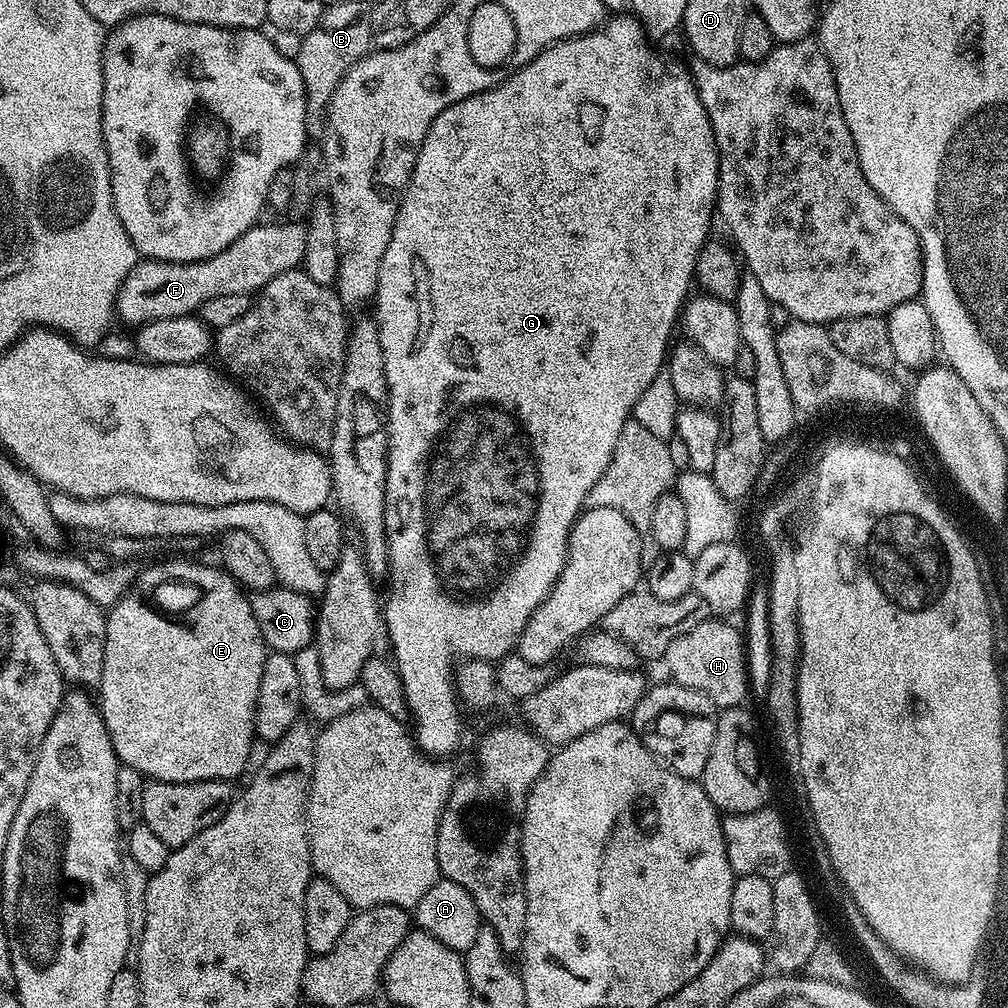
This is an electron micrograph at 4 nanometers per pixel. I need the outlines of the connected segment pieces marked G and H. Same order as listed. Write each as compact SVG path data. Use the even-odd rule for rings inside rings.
M627 14L627 15L628 15L628 16L616 16L616 17L614 17L614 18L613 18L613 20L612 20L612 17L611 17L611 19L609 19L609 20L608 20L608 21L607 21L607 23L605 23L605 24L604 24L604 25L603 25L603 26L601 26L601 27L599 27L599 28L597 28L597 29L596 29L596 31L595 31L595 32L589 32L589 33L588 33L588 35L586 35L586 36L575 36L575 37L574 37L574 38L570 38L570 39L569 39L569 40L557 40L557 41L556 41L556 43L554 43L554 44L551 44L551 45L550 45L550 47L549 47L549 48L547 48L547 49L546 49L546 50L542 50L542 54L538 54L538 58L534 58L534 59L533 59L533 60L532 60L532 61L531 61L531 62L529 62L529 64L527 64L527 65L526 65L526 66L522 66L522 67L521 67L521 68L518 68L518 69L515 69L515 71L513 71L513 72L512 72L512 73L511 73L511 74L512 74L512 75L513 75L513 76L508 76L508 77L506 77L506 78L505 78L505 80L503 80L503 79L501 79L501 80L500 80L500 81L499 81L499 82L498 82L498 83L497 83L497 84L495 84L495 85L494 85L494 86L493 86L493 88L491 88L491 89L490 89L490 90L486 90L486 91L485 91L485 92L479 92L479 93L478 93L478 94L474 94L474 95L473 95L473 96L471 96L471 97L470 97L470 98L466 98L466 99L465 99L465 100L463 100L463 101L462 101L462 102L458 102L458 103L457 103L457 104L455 104L455 105L454 105L454 106L450 106L450 107L449 107L449 108L447 108L447 109L446 109L446 110L442 110L442 114L438 114L438 118L434 118L434 122L433 122L433 123L432 123L432 124L431 124L431 126L430 126L430 127L429 127L429 128L428 128L428 133L427 133L427 134L425 134L425 135L424 135L424 141L423 141L423 142L422 142L422 146L421 146L421 147L420 147L420 149L419 149L419 150L418 150L418 158L417 158L417 159L416 159L416 161L415 161L415 162L414 162L414 170L413 170L413 171L412 171L412 176L411 176L411 177L410 177L410 178L409 178L409 179L408 179L408 188L407 188L407 190L405 190L405 191L404 191L404 198L403 198L403 200L401 200L401 201L400 201L400 211L399 211L399 212L397 212L397 213L396 213L396 225L395 225L395 226L394 226L394 234L393 234L393 235L392 235L392 237L391 237L391 238L390 238L390 246L386 246L386 254L385 254L385 255L384 255L384 257L383 257L383 258L382 258L382 266L381 266L381 267L380 267L380 273L379 273L379 274L378 274L378 286L377 286L377 287L376 287L376 295L375 295L375 297L374 297L374 305L375 305L375 304L376 304L376 313L374 313L374 319L375 319L375 321L376 321L376 329L378 329L378 331L380 331L380 341L381 341L381 342L382 342L382 358L383 358L383 359L384 359L384 365L385 365L385 366L386 366L386 382L387 382L387 383L388 383L388 465L387 465L387 466L386 466L386 502L385 502L385 503L384 503L384 525L385 525L385 526L386 526L386 538L387 538L387 539L388 539L388 570L387 570L387 573L386 573L386 581L387 581L387 580L388 580L388 597L386 597L386 598L385 598L385 597L383 597L383 600L382 600L382 628L383 628L383 631L384 631L384 632L385 632L385 633L386 633L386 632L387 632L387 631L388 631L388 640L389 640L389 642L390 642L390 643L392 643L392 656L393 656L393 657L392 657L392 656L391 656L391 659L392 659L392 660L393 660L393 661L394 661L394 667L395 667L395 669L396 669L396 672L397 672L397 674L399 674L399 675L400 675L400 682L401 682L401 684L402 684L402 686L403 686L403 687L404 687L404 694L405 694L405 696L406 696L406 702L407 702L407 703L408 703L408 705L409 705L409 706L412 706L412 705L415 705L415 704L416 704L416 696L424 696L424 716L425 716L425 718L426 718L426 719L428 719L428 724L429 724L429 726L430 726L430 727L432 727L432 728L440 728L440 740L427 740L427 738L426 738L426 737L424 737L424 736L419 736L419 735L417 735L417 736L416 736L416 737L415 737L415 742L416 742L416 747L417 747L417 748L419 748L419 749L420 749L420 751L421 751L421 752L423 752L423 753L424 753L424 755L425 755L425 756L431 756L431 757L433 757L433 758L448 758L448 755L450 755L450 754L451 754L451 752L452 752L452 751L454 751L454 750L455 750L455 748L456 748L456 747L458 747L458 746L459 746L459 744L460 744L460 716L459 716L459 714L458 714L458 713L456 713L456 708L457 708L457 709L458 709L458 697L457 697L457 694L456 694L456 689L455 689L455 687L454 687L454 665L455 665L455 664L456 664L456 663L457 663L457 660L458 660L458 658L467 658L467 659L469 659L469 660L487 660L487 661L489 661L489 662L499 662L499 661L500 661L500 660L501 660L501 658L503 658L503 657L504 657L504 656L506 656L506 655L509 655L509 653L511 653L511 652L512 652L512 651L513 651L513 649L515 649L515 648L516 648L516 647L517 647L517 645L519 645L519 642L520 642L520 635L521 635L521 634L522 634L522 630L523 630L523 629L524 629L524 627L525 627L525 626L526 626L526 622L527 622L527 621L528 621L528 620L529 620L529 618L531 618L531 617L532 617L532 615L533 615L533 614L534 614L534 610L535 610L535 609L536 609L536 607L537 607L537 606L538 606L538 605L539 605L539 604L540 604L540 603L542 603L542 601L543 601L543 600L544 600L544 599L546 599L546 598L547 598L547 597L548 597L548 592L549 592L549 591L550 591L550 589L552 589L552 587L553 587L553 586L554 586L554 582L555 582L555 581L556 581L556 580L557 580L557 579L558 579L558 578L559 578L559 577L560 577L560 571L562 571L562 569L564 569L564 562L565 562L565 560L567 560L567 559L568 559L568 535L569 535L569 534L570 534L570 530L571 530L571 529L572 529L572 523L573 523L573 522L574 522L574 521L575 521L575 520L576 520L576 517L577 517L577 516L579 516L579 515L580 515L580 513L581 513L581 511L582 511L582 509L583 509L583 508L584 508L584 507L585 507L585 504L586 504L586 503L585 503L585 500L586 500L586 498L587 498L587 494L588 494L588 491L589 491L589 490L591 490L591 487L592 487L592 486L594 486L594 484L595 484L595 483L596 483L596 482L598 482L598 478L600 478L600 476L602 476L602 474L603 474L603 472L604 472L604 471L605 471L605 470L606 470L606 468L607 468L607 466L608 466L608 464L610 464L610 460L611 460L611 455L612 455L612 454L614 454L614 448L615 448L615 442L616 442L616 441L617 441L617 440L618 440L618 436L619 436L619 434L620 434L620 433L621 433L621 431L622 431L622 426L623 426L623 424L624 424L624 423L625 423L625 422L626 422L626 421L627 421L627 420L629 420L629 419L630 419L630 417L631 417L631 416L632 416L632 407L634 407L634 406L635 406L635 402L636 402L636 401L638 401L638 398L640 398L640 397L641 397L641 395L642 395L642 392L643 392L643 391L644 391L644 390L646 390L646 388L647 388L647 386L649 386L649 385L650 385L650 382L653 382L653 381L654 381L654 376L655 376L655 375L656 375L656 374L658 374L658 372L659 372L659 371L660 371L660 370L661 370L661 369L663 369L663 368L664 368L664 367L665 367L665 364L666 364L666 357L667 357L667 355L668 355L668 353L669 353L669 351L670 351L670 339L669 339L669 340L668 340L668 335L670 335L670 334L671 334L671 332L672 332L672 327L673 327L673 328L674 328L674 329L675 329L675 328L676 328L676 327L677 327L677 324L678 324L678 321L679 321L679 319L680 319L680 313L681 313L681 311L682 311L682 309L683 309L683 307L684 307L684 305L685 305L685 303L686 303L686 301L687 301L687 300L688 300L688 299L689 299L689 296L690 296L690 291L689 291L689 292L688 292L688 287L690 287L690 286L691 286L691 287L693 287L693 284L694 284L694 277L695 277L695 274L696 274L696 259L697 259L697 258L698 258L698 254L699 254L699 253L700 253L700 251L701 251L701 250L702 250L702 246L703 246L703 245L704 245L704 244L707 244L707 243L708 243L708 241L709 241L709 239L710 239L710 233L708 233L708 227L710 227L710 226L711 226L711 224L712 224L712 220L713 220L713 224L714 224L714 213L715 213L715 212L716 212L716 191L717 191L717 190L718 190L718 174L719 174L719 173L720 173L720 155L719 155L719 154L718 154L718 150L717 150L717 149L716 149L716 135L715 135L715 134L714 134L714 130L713 130L713 129L712 129L712 127L711 127L711 126L710 126L710 118L709 118L709 117L708 117L708 111L707 111L707 110L706 110L706 106L702 106L702 98L698 98L698 90L697 90L697 89L696 89L696 87L695 87L695 86L694 86L694 82L693 82L693 81L692 81L692 73L691 73L691 71L689 71L689 69L688 69L688 68L687 68L687 67L685 67L685 65L684 65L684 68L683 68L683 66L682 66L682 65L680 65L680 64L679 64L679 62L678 62L678 61L676 61L676 60L671 60L671 58L670 58L670 57L668 57L668 56L663 56L663 54L662 54L662 53L660 53L660 52L655 52L655 50L654 50L654 49L652 49L652 48L651 48L651 46L650 46L650 45L648 45L648 40L647 40L647 38L646 38L646 37L644 37L644 32L645 32L645 33L646 33L646 28L645 28L645 25L643 25L643 24L641 24L641 23L640 23L640 21L639 21L639 19L637 19L637 17L636 17L636 16L635 16L635 15L632 15L632 14Z
M727 619L704 620L694 626L694 630L674 638L662 657L663 663L668 663L668 672L672 675L669 677L675 683L706 694L720 710L743 705L744 699L750 696L745 637L739 627L736 629L724 620Z

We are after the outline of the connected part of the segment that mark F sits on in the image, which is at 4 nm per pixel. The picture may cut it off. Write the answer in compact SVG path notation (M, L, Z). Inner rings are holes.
M281 222L282 224L257 223L246 234L242 234L226 250L214 254L205 260L179 264L178 262L166 262L165 260L141 259L130 270L128 277L122 282L122 286L116 295L116 312L131 326L149 324L162 318L178 318L199 313L200 308L210 298L222 298L222 294L238 294L248 296L259 293L272 279L283 272L291 272L299 269L304 263L304 251L306 250L306 228L303 223Z

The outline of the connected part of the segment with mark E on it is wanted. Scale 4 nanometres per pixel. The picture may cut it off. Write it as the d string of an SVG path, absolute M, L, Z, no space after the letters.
M168 558L165 564L152 564L141 571L136 583L126 595L106 615L106 650L102 662L102 678L98 685L98 707L106 722L106 730L112 739L116 759L121 764L134 766L146 778L166 782L198 782L199 780L235 781L235 776L248 764L252 752L252 740L256 731L256 703L258 702L258 682L262 682L262 666L266 655L266 645L258 630L258 622L252 613L252 603L223 567L211 568L208 564L195 564L192 558Z

